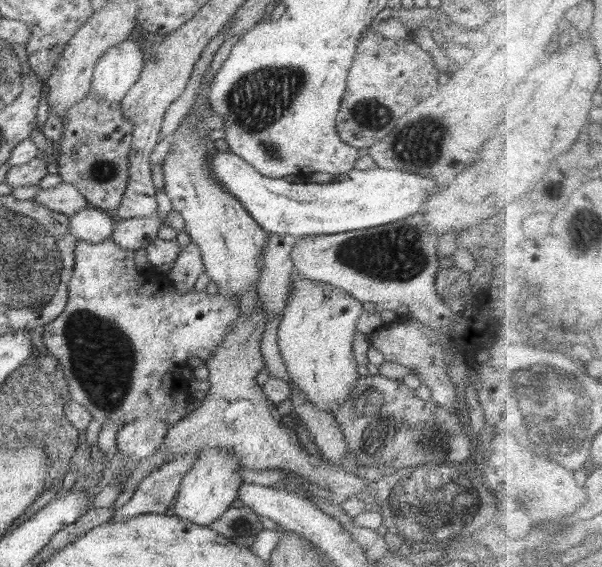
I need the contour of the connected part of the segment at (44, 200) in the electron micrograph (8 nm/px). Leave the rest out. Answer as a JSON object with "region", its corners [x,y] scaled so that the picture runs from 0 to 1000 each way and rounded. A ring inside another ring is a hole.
{"region":[[[108,319],[83,333],[68,332],[55,351],[68,363],[88,374],[108,377],[115,384],[138,370],[141,363],[148,363],[128,330]]]}

